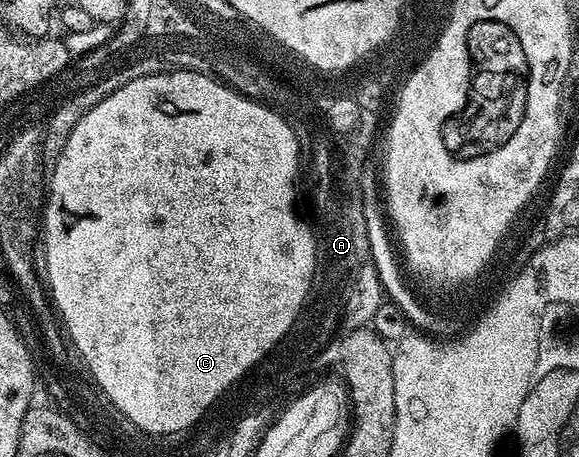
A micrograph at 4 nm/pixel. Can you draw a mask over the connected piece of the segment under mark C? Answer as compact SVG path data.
M158 72L155 76L146 76L137 78L125 86L121 86L115 92L109 93L105 99L97 106L93 106L73 126L73 130L63 142L63 148L56 155L56 166L52 170L49 181L49 187L46 191L45 207L43 209L43 226L41 240L47 244L47 264L45 271L47 274L47 287L51 293L51 299L62 323L65 325L66 335L72 344L75 345L76 352L79 353L80 360L87 365L87 371L90 373L92 381L98 385L105 395L107 395L141 430L149 432L155 428L156 432L166 428L184 428L189 421L195 419L198 412L203 412L207 406L209 409L214 407L216 395L222 388L226 388L227 383L235 380L235 375L243 372L243 369L251 364L253 358L263 356L267 348L275 345L275 340L281 339L283 328L291 324L293 310L299 308L301 293L307 289L307 228L299 228L299 219L295 212L291 212L291 132L283 134L281 124L273 122L273 116L259 116L259 104L257 100L247 99L240 95L233 88L214 80L211 77L203 76L197 72Z

